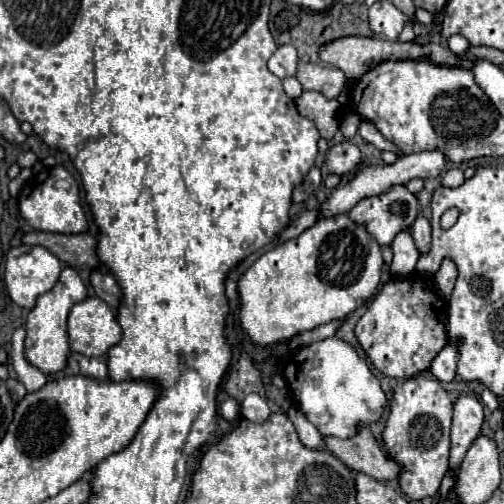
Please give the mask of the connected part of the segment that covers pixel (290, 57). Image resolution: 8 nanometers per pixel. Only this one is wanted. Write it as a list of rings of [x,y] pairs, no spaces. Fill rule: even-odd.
[[[284,44],[280,46],[272,58],[268,60],[268,68],[272,74],[276,74],[280,80],[294,76],[296,74],[296,66],[298,66],[298,56],[296,56],[296,48],[292,44]]]

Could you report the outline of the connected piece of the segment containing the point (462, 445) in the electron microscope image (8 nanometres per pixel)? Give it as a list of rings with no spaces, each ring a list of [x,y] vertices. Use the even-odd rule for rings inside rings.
[[[460,396],[454,402],[452,418],[452,448],[450,448],[450,468],[458,468],[470,444],[478,438],[480,426],[484,422],[482,402],[472,396]]]

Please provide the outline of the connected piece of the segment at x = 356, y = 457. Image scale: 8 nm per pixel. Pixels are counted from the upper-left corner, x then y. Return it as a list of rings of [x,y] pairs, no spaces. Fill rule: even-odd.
[[[360,426],[358,434],[354,438],[324,438],[328,450],[340,458],[348,468],[364,472],[380,482],[394,480],[402,474],[402,466],[384,454],[378,440],[374,438],[372,430],[368,426]]]

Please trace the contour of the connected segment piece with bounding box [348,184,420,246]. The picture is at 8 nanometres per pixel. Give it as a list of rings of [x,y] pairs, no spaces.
[[[400,184],[392,186],[392,188],[390,188],[388,192],[384,192],[384,194],[378,194],[378,196],[370,196],[370,198],[360,200],[360,202],[348,212],[348,216],[350,216],[356,224],[364,226],[364,228],[378,240],[380,246],[390,246],[396,234],[400,234],[400,232],[404,232],[404,230],[410,230],[418,214],[420,214],[418,196],[412,194],[406,186],[400,186]]]

